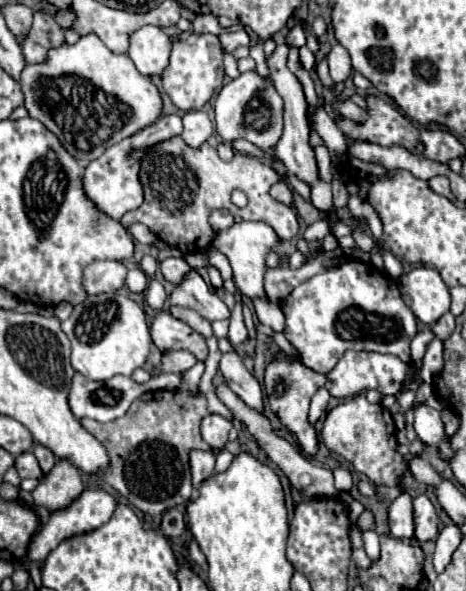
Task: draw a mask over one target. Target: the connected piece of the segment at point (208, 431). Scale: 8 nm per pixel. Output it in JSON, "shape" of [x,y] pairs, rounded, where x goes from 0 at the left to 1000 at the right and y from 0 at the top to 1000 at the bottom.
{"shape":[[[453,699],[453,702],[436,706],[436,712],[431,712],[431,736],[448,750],[453,760],[470,763],[487,750],[487,736],[491,736],[496,723],[500,723],[500,716],[491,709],[483,709],[479,702]]]}

